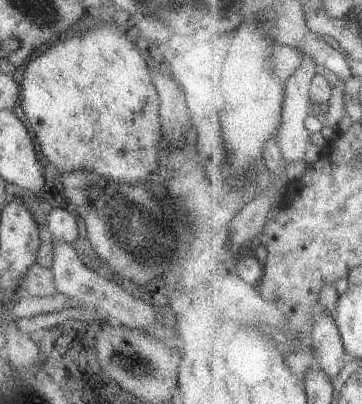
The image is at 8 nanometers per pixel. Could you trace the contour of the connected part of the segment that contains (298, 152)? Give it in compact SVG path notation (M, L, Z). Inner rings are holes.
M302 51L303 65L296 70L296 72L286 81L284 111L282 112L282 127L278 132L276 140L282 149L282 154L286 162L304 161L308 147L311 145L310 135L305 127L305 119L311 114L310 91L313 78L318 74L317 60L311 57L308 52Z

